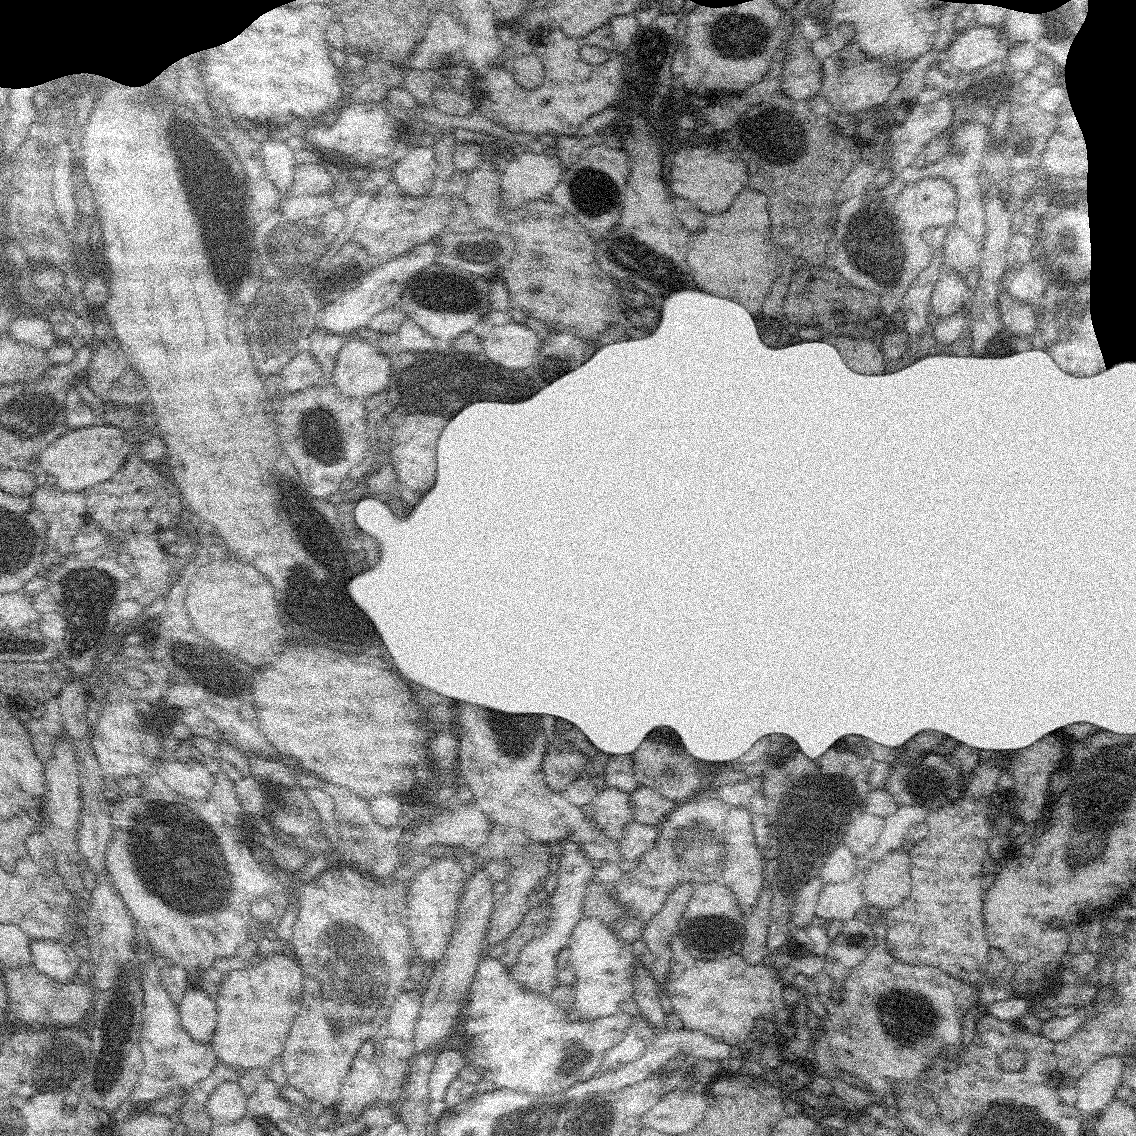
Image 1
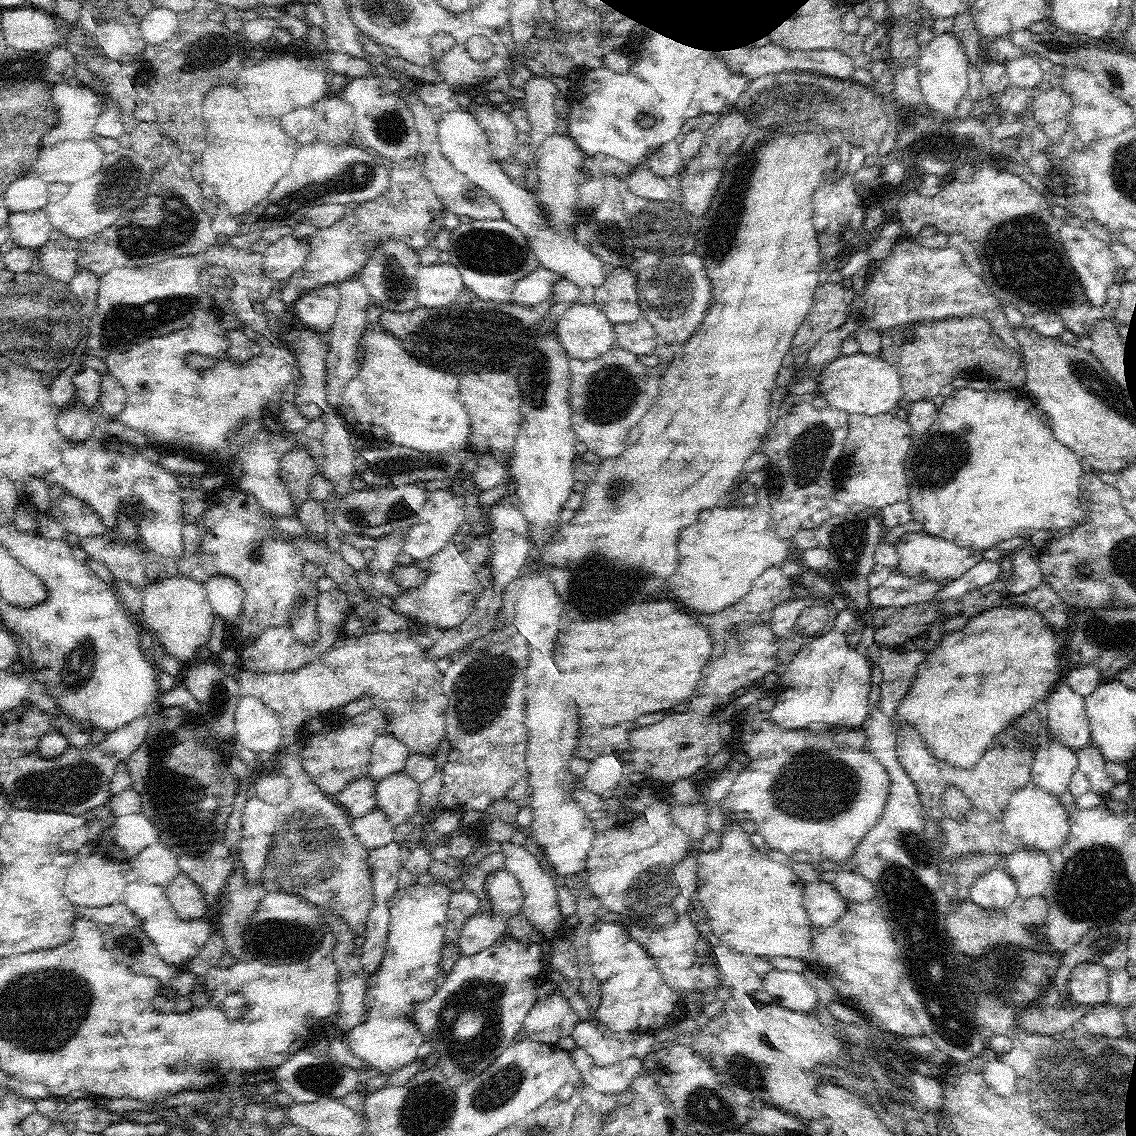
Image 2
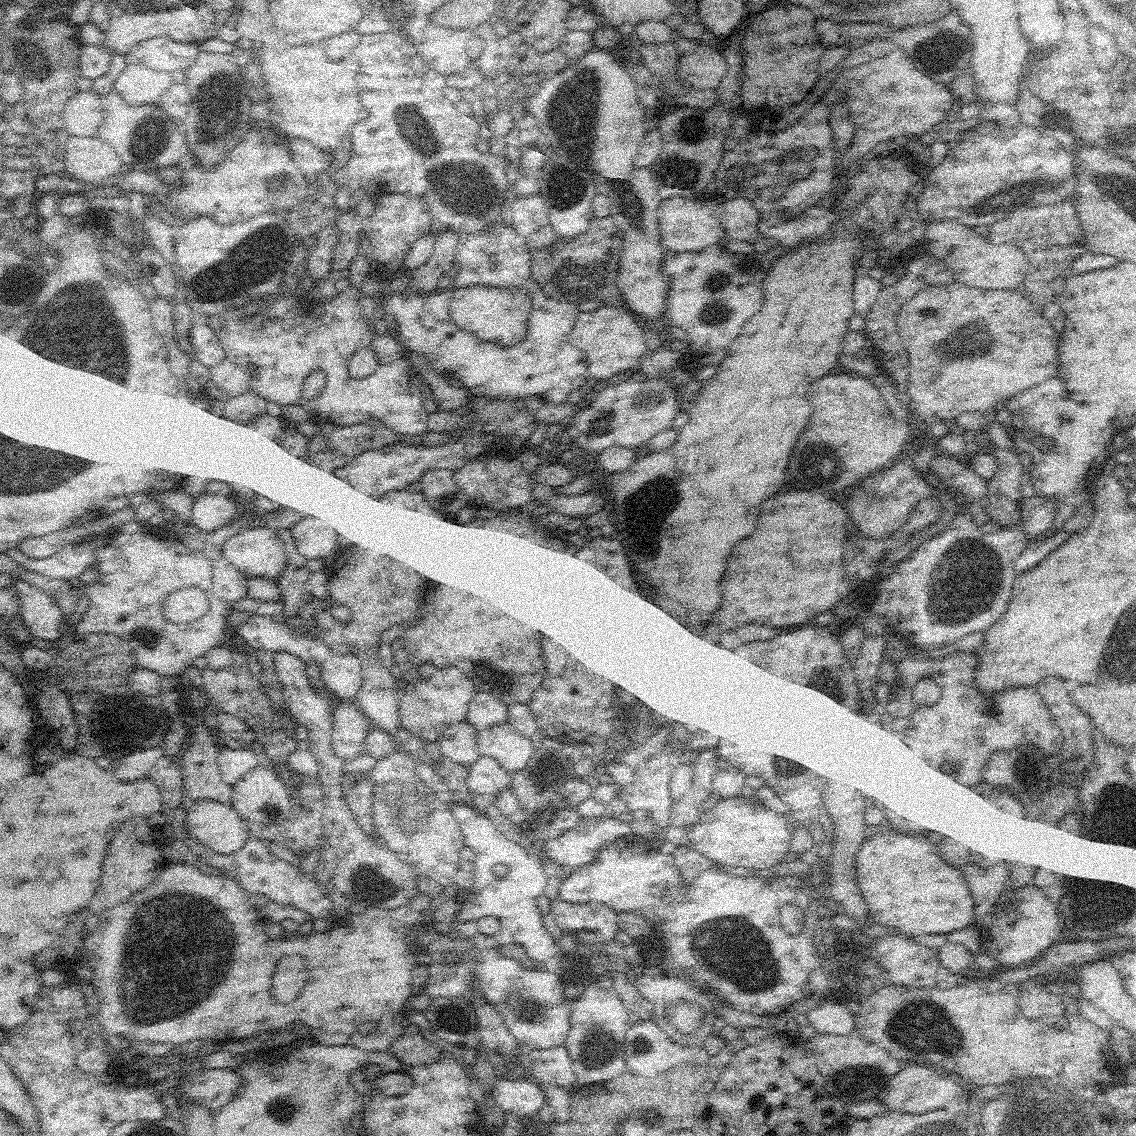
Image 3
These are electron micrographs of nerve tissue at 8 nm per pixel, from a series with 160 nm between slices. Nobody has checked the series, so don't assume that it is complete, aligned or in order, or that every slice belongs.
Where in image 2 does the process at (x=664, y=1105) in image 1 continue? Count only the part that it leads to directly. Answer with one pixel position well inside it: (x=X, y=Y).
(x=326, y=1118)

